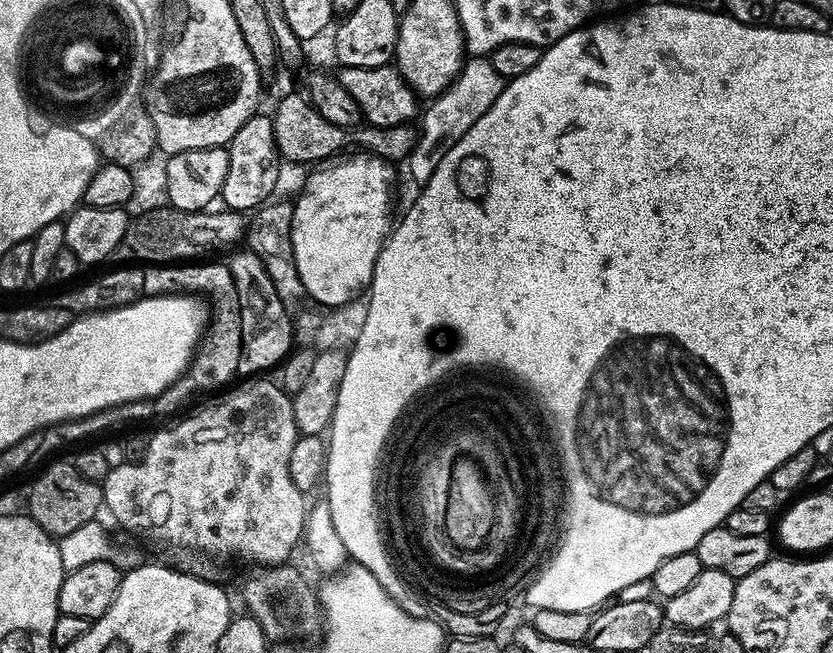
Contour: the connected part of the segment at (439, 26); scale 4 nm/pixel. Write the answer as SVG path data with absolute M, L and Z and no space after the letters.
M455 11L448 12L405 12L400 20L400 33L396 39L395 67L404 75L404 80L421 97L435 98L447 91L452 81L457 78L461 68L466 63L466 49L464 47L464 32L460 29L460 20Z

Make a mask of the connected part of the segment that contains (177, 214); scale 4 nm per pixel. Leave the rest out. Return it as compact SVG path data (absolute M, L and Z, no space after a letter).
M171 206L152 208L129 223L124 239L115 248L111 259L118 264L129 263L130 255L144 264L170 264L190 260L202 246L230 244L240 241L247 231L247 215L231 209L205 210L202 212L182 211Z

